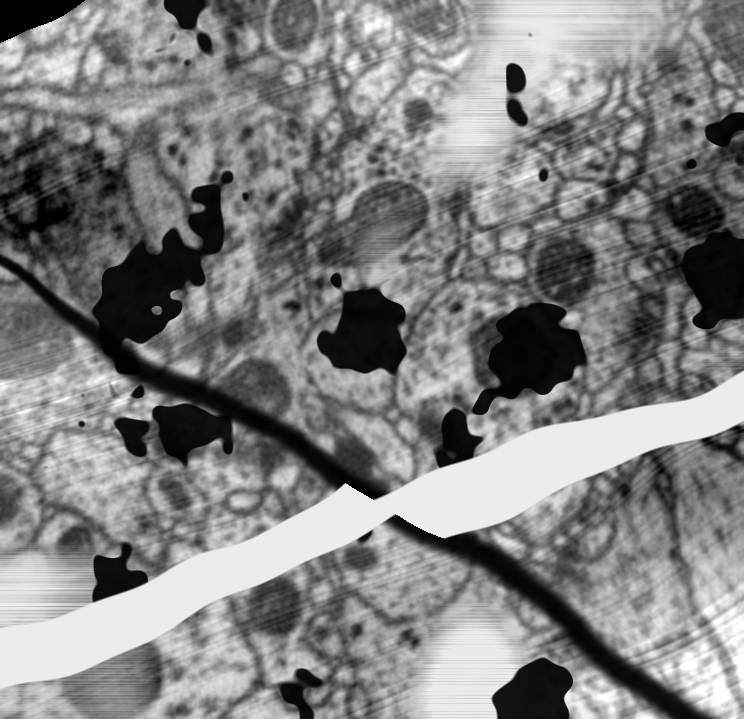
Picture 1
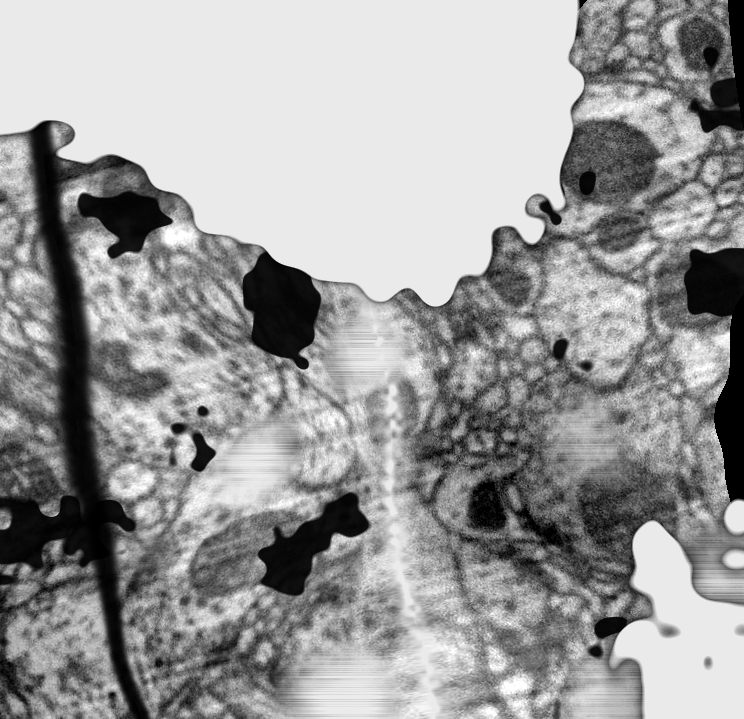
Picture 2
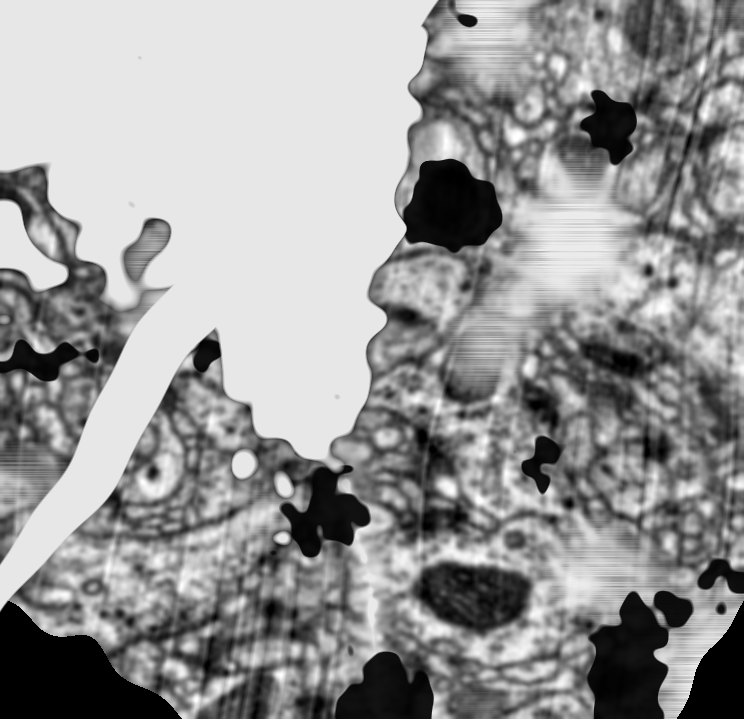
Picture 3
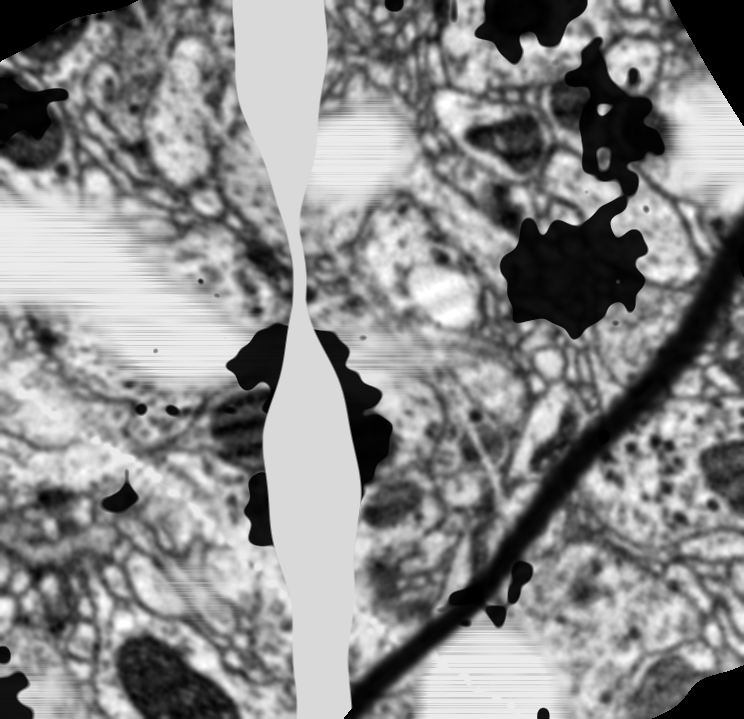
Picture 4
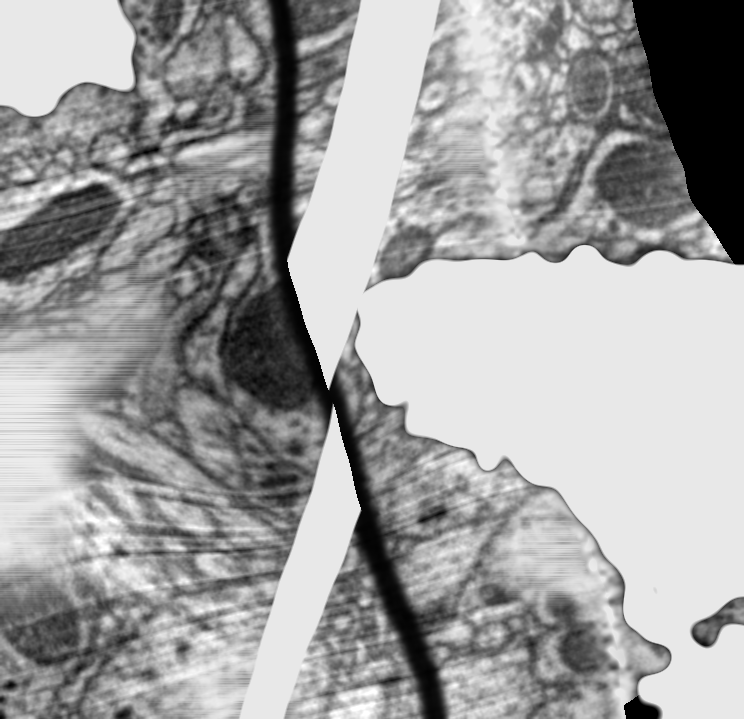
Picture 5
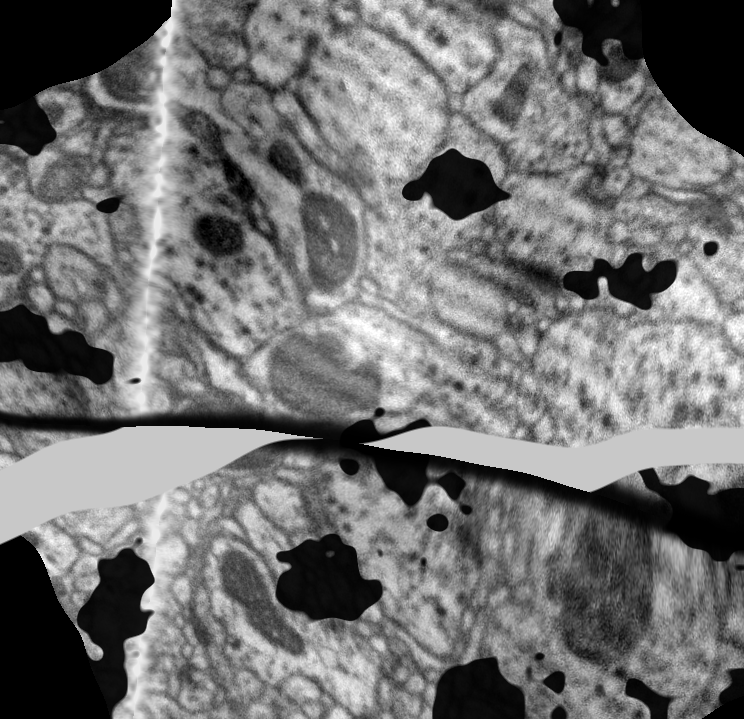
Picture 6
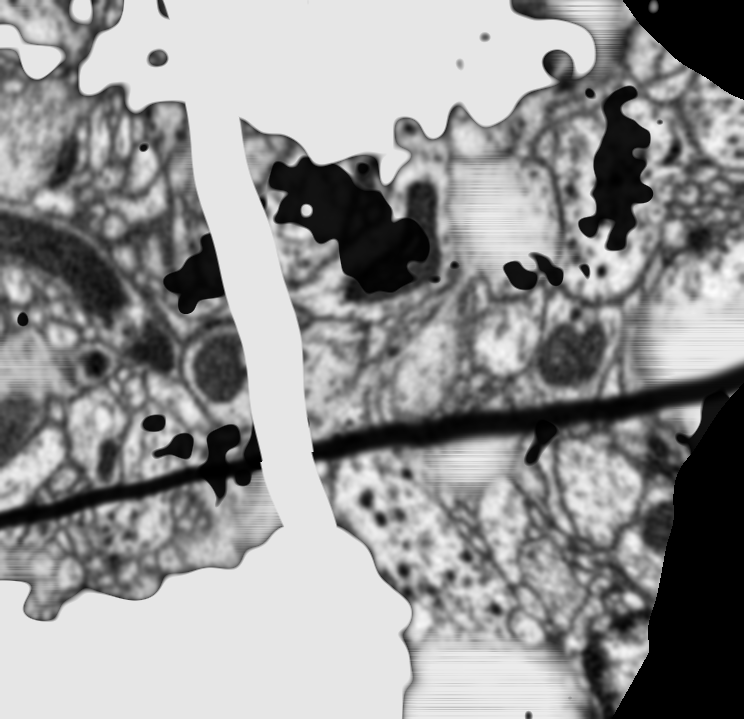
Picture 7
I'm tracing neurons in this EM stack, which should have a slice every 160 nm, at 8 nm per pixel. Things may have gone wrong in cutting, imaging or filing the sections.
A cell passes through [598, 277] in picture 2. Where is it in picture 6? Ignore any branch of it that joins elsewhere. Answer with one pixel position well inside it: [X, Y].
[678, 141]

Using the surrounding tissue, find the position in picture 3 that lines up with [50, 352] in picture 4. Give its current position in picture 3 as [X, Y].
[204, 416]

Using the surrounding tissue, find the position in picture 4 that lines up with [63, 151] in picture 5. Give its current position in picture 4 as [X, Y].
[97, 690]

